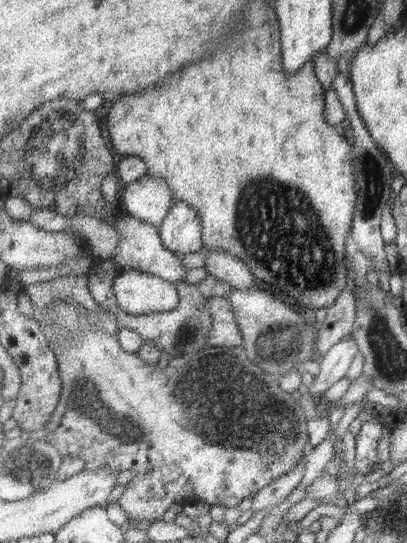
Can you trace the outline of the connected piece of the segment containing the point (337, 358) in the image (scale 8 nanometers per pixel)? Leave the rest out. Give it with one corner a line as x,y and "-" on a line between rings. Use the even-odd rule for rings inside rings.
348,335
340,343
337,343
317,363
314,380
310,384
310,401
321,401
326,389
336,385
346,377
353,365
356,353
360,352
357,339

